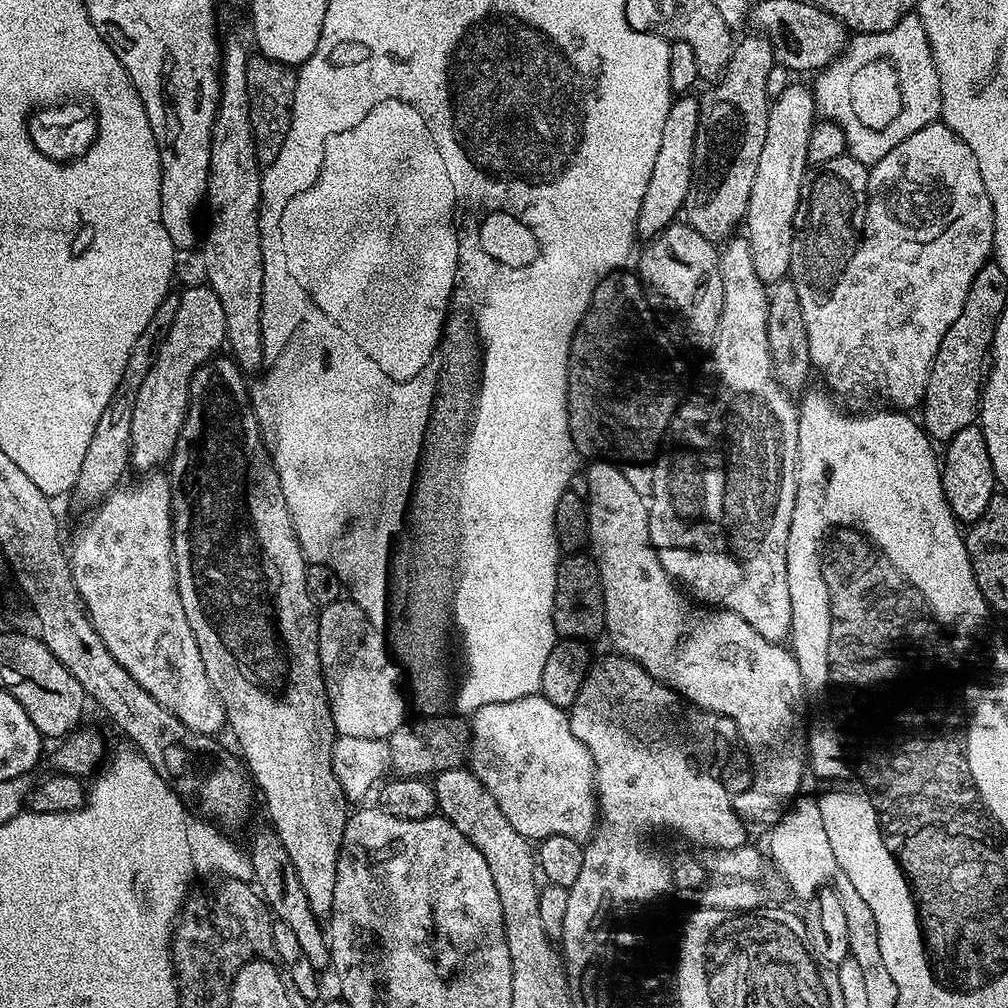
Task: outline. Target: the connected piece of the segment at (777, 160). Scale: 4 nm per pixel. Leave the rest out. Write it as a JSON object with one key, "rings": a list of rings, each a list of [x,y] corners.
{"rings":[[[789,83],[788,88],[771,101],[768,109],[766,143],[758,158],[758,174],[754,174],[754,190],[750,190],[746,217],[746,235],[752,247],[754,270],[765,282],[779,282],[789,275],[794,239],[792,223],[796,220],[796,211],[802,208],[810,134],[817,120],[816,98],[807,83]]]}

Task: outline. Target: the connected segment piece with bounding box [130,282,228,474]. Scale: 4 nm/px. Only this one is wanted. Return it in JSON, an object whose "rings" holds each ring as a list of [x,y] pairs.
{"rings":[[[200,282],[196,284],[193,288],[188,288],[185,292],[181,291],[179,293],[180,302],[178,304],[178,314],[174,318],[174,322],[170,326],[170,330],[166,334],[164,341],[160,343],[160,347],[155,349],[152,365],[150,366],[150,374],[146,374],[145,380],[142,382],[142,387],[138,390],[138,398],[134,402],[134,422],[130,422],[130,438],[132,439],[132,447],[130,449],[130,464],[133,469],[137,468],[137,473],[147,474],[153,470],[159,469],[160,463],[171,461],[172,452],[176,449],[176,443],[178,442],[178,434],[182,430],[182,422],[186,418],[188,413],[188,395],[190,394],[190,382],[194,378],[194,374],[198,371],[202,364],[205,364],[208,359],[213,354],[219,353],[221,349],[225,347],[228,331],[226,330],[226,310],[222,308],[222,302],[216,291],[209,288],[207,283]]]}

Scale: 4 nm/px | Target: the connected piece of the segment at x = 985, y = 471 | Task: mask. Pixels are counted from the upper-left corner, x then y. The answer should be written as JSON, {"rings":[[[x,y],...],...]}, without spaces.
{"rings":[[[973,424],[962,428],[958,434],[947,442],[946,458],[941,469],[944,497],[951,508],[952,516],[962,524],[973,524],[981,518],[991,498],[996,493],[997,478],[990,462],[986,447],[984,431]]]}

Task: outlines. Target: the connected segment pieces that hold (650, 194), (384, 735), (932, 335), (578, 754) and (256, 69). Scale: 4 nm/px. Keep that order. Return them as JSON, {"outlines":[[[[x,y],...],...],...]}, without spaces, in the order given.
{"outlines":[[[[684,94],[673,99],[670,110],[666,114],[666,126],[662,126],[662,142],[658,144],[658,159],[654,161],[654,170],[650,173],[650,186],[646,186],[646,194],[642,198],[642,210],[638,210],[637,237],[655,238],[677,219],[683,209],[684,199],[690,190],[692,167],[694,166],[694,142],[696,141],[696,123],[700,121],[701,101],[695,100],[694,95]]],[[[341,598],[319,609],[318,654],[332,721],[339,735],[387,740],[406,723],[409,701],[401,665],[385,633],[374,626],[371,616],[356,605],[355,599]]],[[[943,122],[927,124],[922,130],[918,130],[918,134],[910,134],[910,138],[894,146],[894,150],[886,154],[886,158],[871,165],[868,173],[868,205],[863,218],[866,229],[863,233],[864,241],[861,242],[860,248],[857,247],[854,251],[846,288],[840,290],[838,296],[834,298],[832,308],[822,314],[815,313],[806,322],[812,363],[819,371],[820,368],[824,371],[824,380],[833,393],[836,391],[840,396],[848,396],[851,392],[857,392],[860,396],[877,396],[878,399],[885,400],[888,403],[885,405],[893,409],[912,410],[908,408],[914,406],[916,408],[924,399],[924,387],[932,369],[934,354],[938,354],[938,346],[942,346],[942,337],[946,335],[946,330],[950,330],[958,314],[962,314],[962,306],[966,303],[970,282],[974,282],[974,274],[978,274],[981,266],[989,263],[992,256],[994,210],[990,202],[990,194],[986,194],[986,186],[978,170],[978,158],[974,158],[970,146],[966,146],[966,142],[962,142],[962,138],[955,136]]],[[[545,696],[518,698],[514,702],[490,702],[470,716],[470,743],[467,763],[470,770],[494,794],[498,810],[506,814],[506,822],[527,836],[529,841],[539,842],[548,836],[562,834],[566,838],[584,842],[598,827],[598,801],[596,799],[596,767],[590,750],[574,738],[570,730],[568,712],[554,706]]],[[[259,54],[249,55],[246,66],[246,90],[256,162],[261,169],[272,165],[274,158],[278,158],[278,153],[282,150],[282,142],[286,142],[294,110],[296,77],[297,73],[289,65]]]]}

